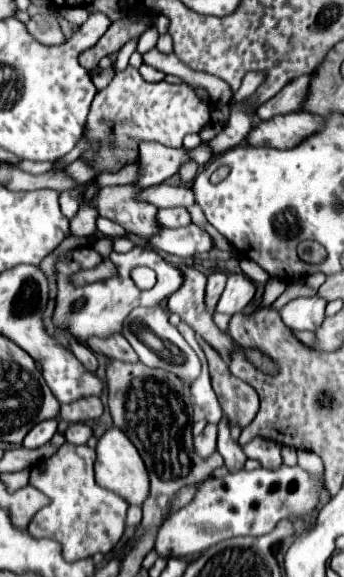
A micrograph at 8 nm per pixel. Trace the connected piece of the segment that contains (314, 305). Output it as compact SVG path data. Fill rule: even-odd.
M319 296L315 298L295 298L281 308L281 318L291 330L317 330L325 320L327 302Z

